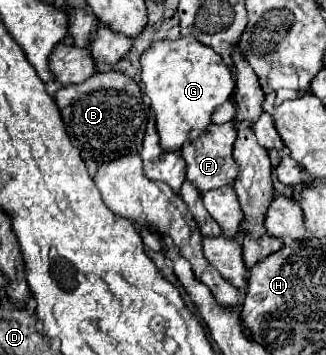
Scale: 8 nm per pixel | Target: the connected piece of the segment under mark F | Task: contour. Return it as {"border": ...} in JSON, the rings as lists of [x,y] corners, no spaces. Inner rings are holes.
{"border":[[[223,123],[223,125],[211,125],[205,135],[201,135],[197,141],[187,143],[187,147],[181,147],[181,155],[187,163],[187,181],[191,181],[199,191],[217,189],[223,185],[231,185],[237,175],[237,165],[233,161],[233,143],[237,137],[235,123]]]}

